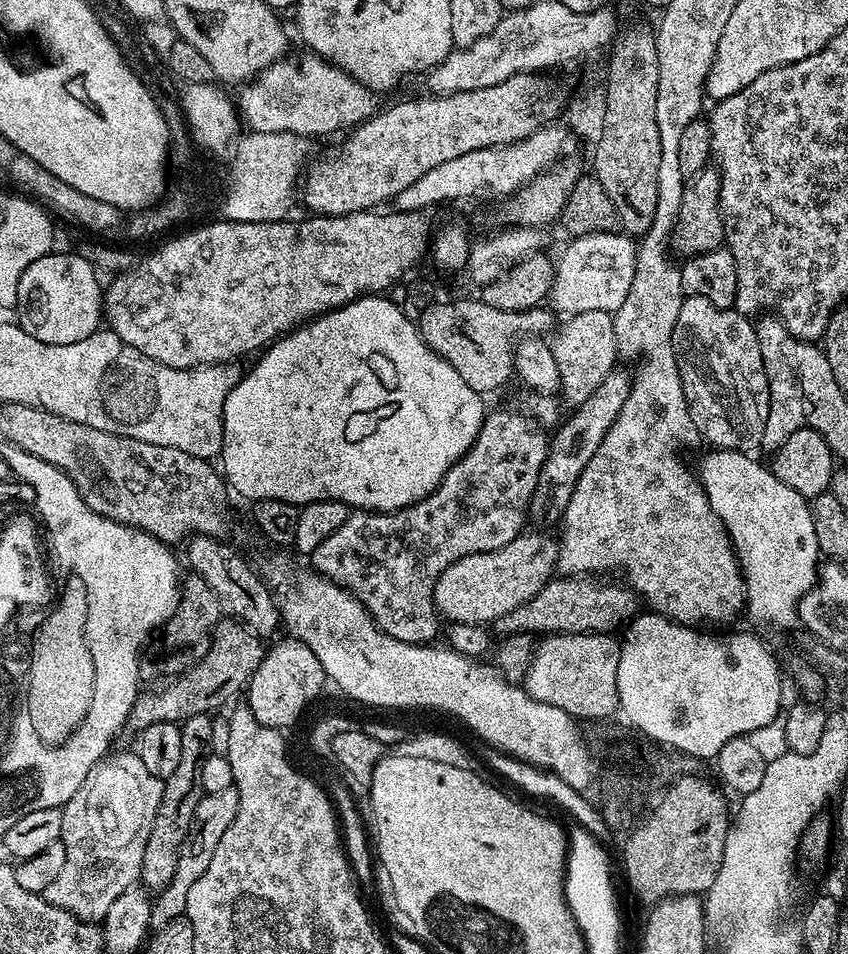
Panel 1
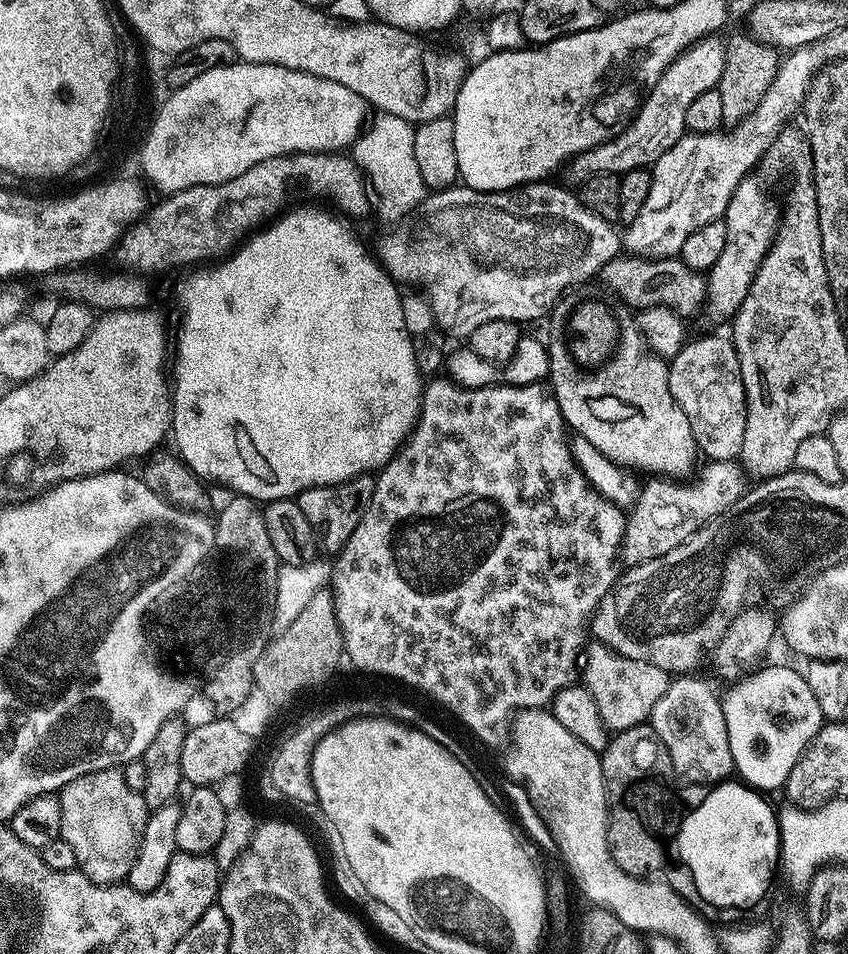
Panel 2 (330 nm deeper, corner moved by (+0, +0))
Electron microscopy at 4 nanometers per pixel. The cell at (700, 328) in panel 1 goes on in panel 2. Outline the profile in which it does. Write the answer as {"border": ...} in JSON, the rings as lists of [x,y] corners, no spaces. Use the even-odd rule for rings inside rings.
{"border":[[[727,335],[689,339],[668,364],[668,385],[674,402],[678,402],[678,406],[684,411],[694,430],[699,451],[703,455],[705,452],[709,461],[736,460],[742,450],[742,438],[746,438],[748,398],[744,395],[744,382],[740,373],[738,354],[731,339]]]}

